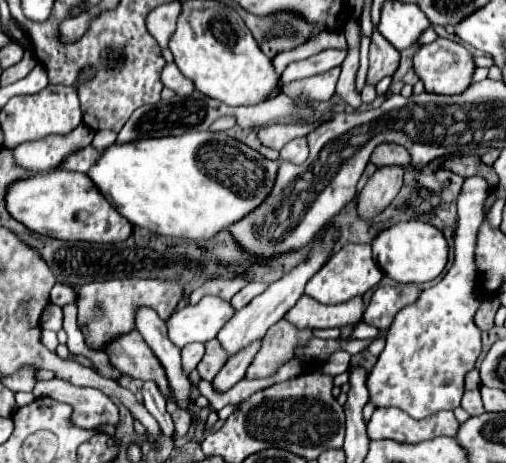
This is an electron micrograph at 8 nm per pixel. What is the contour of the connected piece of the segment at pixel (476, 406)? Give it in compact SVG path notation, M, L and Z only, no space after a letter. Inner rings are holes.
M468 390L462 398L462 408L470 414L470 416L476 416L476 414L482 414L484 412L484 406L482 406L482 400L480 400L480 392L478 390Z

